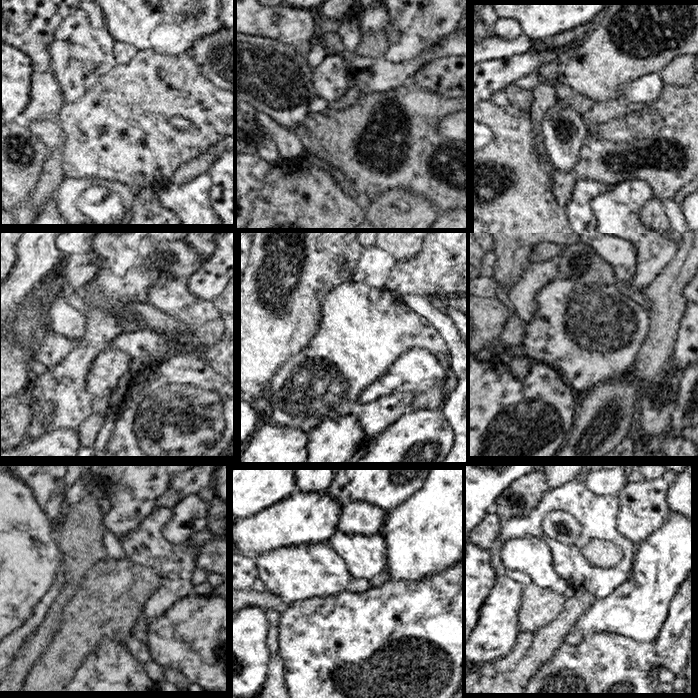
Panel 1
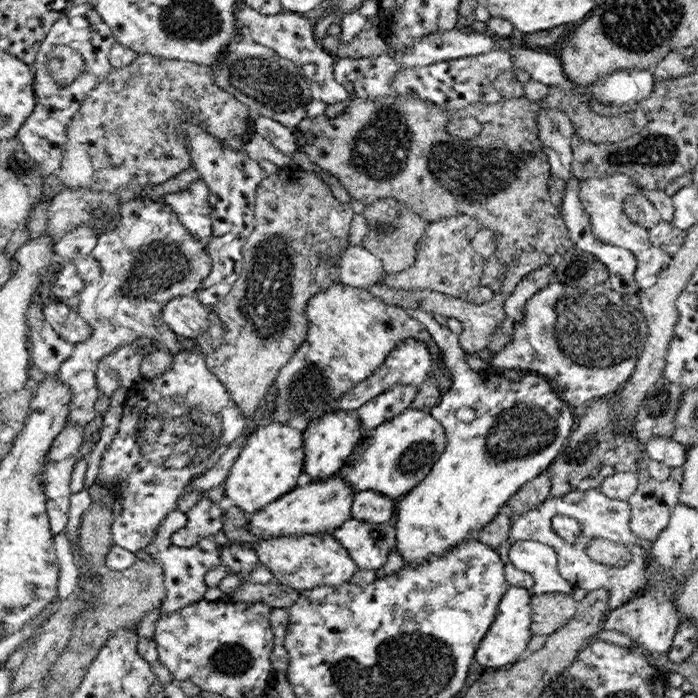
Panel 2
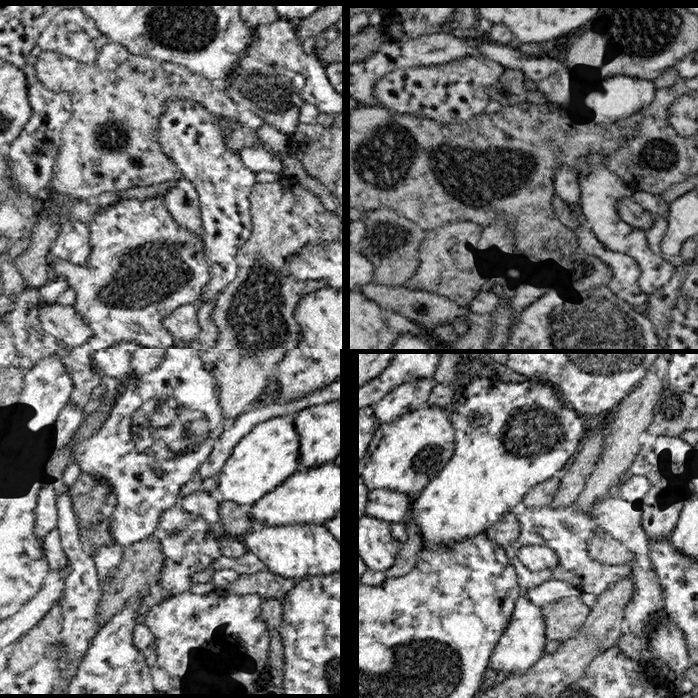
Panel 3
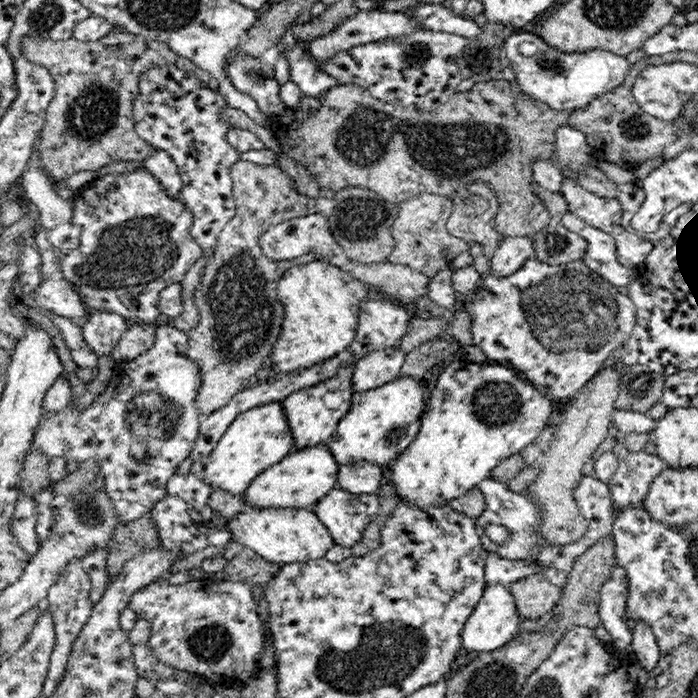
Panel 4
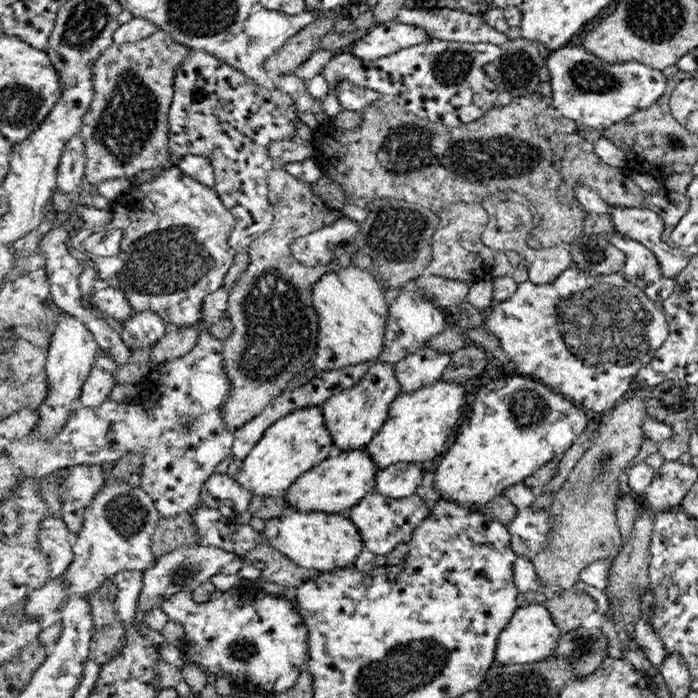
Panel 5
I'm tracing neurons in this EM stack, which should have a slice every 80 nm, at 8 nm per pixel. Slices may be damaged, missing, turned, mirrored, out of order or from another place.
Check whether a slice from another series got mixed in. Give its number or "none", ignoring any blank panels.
none

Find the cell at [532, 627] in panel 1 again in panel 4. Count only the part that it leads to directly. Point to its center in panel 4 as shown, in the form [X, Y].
[535, 596]

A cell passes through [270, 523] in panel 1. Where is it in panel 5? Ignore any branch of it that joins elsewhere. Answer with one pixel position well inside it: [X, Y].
[347, 477]

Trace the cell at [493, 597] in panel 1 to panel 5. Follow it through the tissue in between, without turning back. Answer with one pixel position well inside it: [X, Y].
[533, 636]

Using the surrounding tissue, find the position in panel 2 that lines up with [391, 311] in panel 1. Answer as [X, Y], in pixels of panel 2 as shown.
[383, 315]

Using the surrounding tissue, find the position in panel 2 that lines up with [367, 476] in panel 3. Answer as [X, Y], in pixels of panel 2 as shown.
[358, 471]

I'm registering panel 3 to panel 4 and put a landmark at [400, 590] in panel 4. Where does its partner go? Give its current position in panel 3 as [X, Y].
[434, 611]

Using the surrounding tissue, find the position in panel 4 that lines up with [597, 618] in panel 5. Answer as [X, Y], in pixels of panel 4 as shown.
[566, 605]

